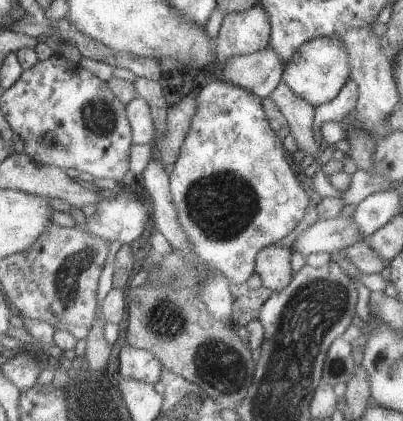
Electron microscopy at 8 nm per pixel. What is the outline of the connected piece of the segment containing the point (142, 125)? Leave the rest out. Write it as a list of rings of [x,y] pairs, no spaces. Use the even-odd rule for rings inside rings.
[[[144,97],[133,98],[126,105],[128,120],[132,125],[134,143],[151,144],[156,134],[153,110]]]

